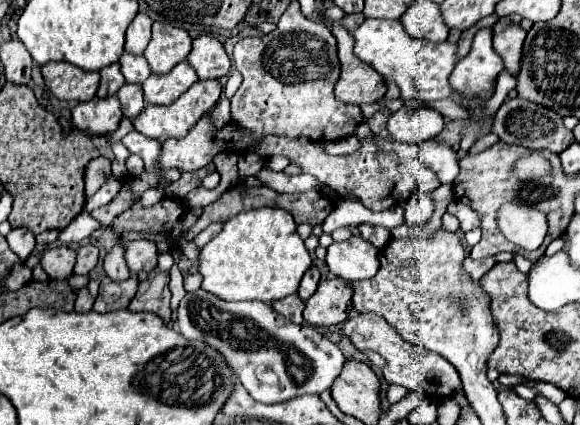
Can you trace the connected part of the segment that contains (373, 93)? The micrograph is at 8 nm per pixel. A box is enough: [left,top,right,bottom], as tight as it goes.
[332,24,388,106]

